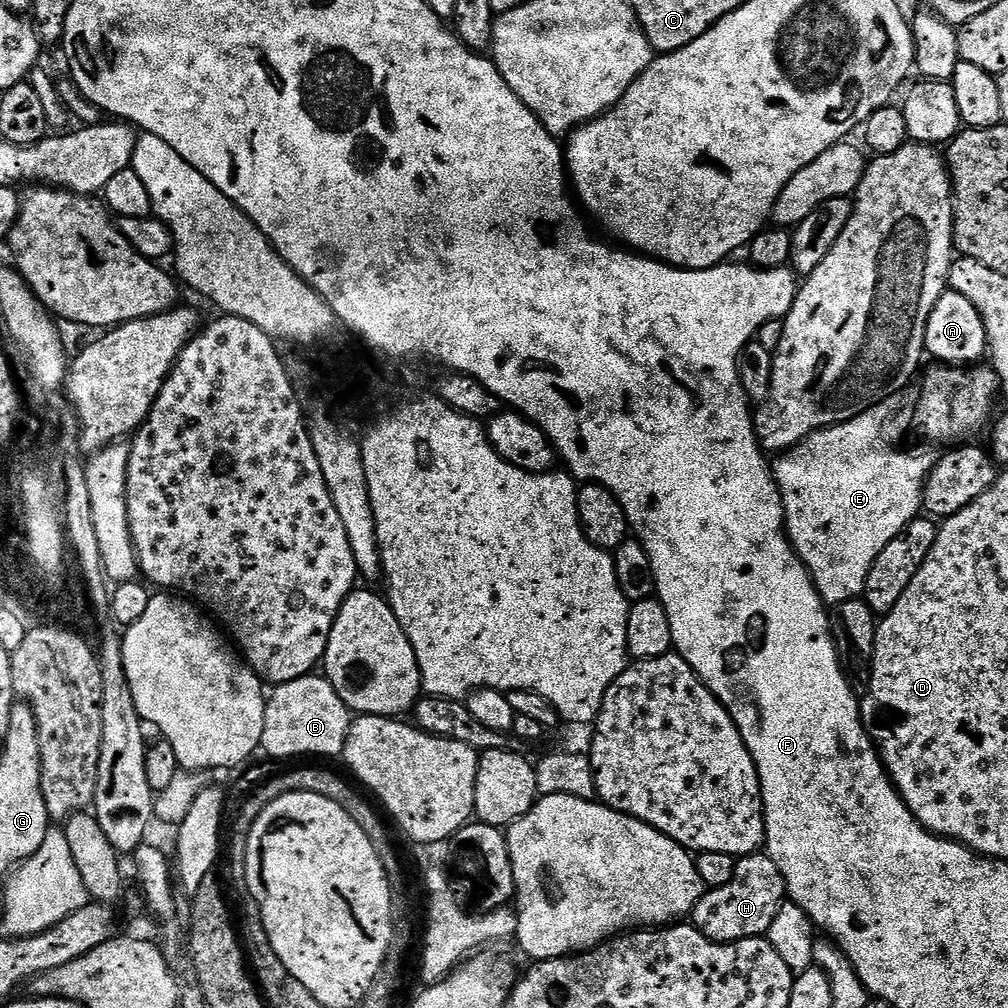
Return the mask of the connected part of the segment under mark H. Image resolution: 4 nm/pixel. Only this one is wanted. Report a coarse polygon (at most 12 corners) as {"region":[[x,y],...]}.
{"region":[[766,854],[737,859],[690,920],[719,944],[767,934],[785,900]]}

